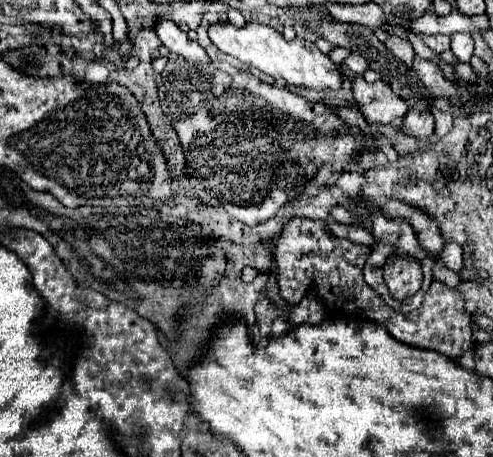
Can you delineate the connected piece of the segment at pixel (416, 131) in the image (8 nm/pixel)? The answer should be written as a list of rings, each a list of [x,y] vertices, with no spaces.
[[[409,109],[407,115],[403,117],[403,123],[399,129],[405,135],[411,135],[417,139],[429,139],[433,135],[433,123],[435,123],[435,119],[431,113],[421,113],[421,111]]]

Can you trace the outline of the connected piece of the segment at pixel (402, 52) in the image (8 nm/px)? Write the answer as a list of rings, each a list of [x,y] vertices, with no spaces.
[[[389,37],[385,41],[385,45],[405,63],[405,65],[411,65],[413,59],[415,59],[415,51],[413,51],[413,45],[401,37]]]

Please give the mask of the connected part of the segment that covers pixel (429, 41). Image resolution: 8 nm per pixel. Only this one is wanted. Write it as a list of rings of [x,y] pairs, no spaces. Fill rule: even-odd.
[[[431,35],[431,37],[423,37],[423,41],[435,53],[449,51],[449,47],[451,47],[451,37],[449,35]]]

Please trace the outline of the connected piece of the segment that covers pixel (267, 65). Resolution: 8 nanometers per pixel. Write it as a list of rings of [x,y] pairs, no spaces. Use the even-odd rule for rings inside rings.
[[[215,23],[209,27],[209,37],[211,41],[217,45],[217,49],[221,49],[223,53],[235,57],[237,61],[259,69],[265,75],[271,75],[277,81],[285,81],[297,87],[307,87],[307,89],[317,89],[317,91],[325,91],[325,89],[341,89],[345,75],[339,71],[339,67],[325,55],[321,53],[311,41],[305,41],[301,37],[297,37],[295,41],[285,41],[283,35],[279,31],[275,31],[269,25],[261,25],[261,23],[247,23],[245,27],[237,29],[231,23]]]

